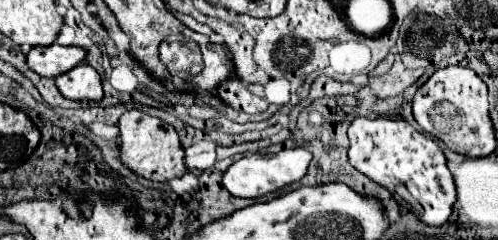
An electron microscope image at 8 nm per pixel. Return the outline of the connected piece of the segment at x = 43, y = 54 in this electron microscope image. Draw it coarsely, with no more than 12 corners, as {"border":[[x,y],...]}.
{"border":[[59,44],[35,46],[27,64],[57,78],[79,66],[87,50]]}

